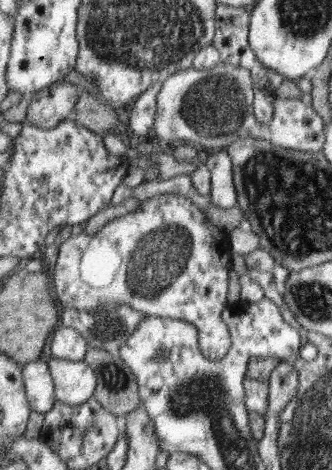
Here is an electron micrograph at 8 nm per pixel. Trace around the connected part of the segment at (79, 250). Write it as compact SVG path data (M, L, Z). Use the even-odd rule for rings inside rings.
M162 194L156 195L146 201L142 201L142 206L134 212L126 214L121 218L114 219L113 222L106 224L98 233L89 236L86 232L78 236L74 236L60 248L58 253L58 260L56 260L56 268L52 270L52 278L54 278L54 295L58 295L58 304L62 308L72 307L79 311L97 310L103 308L106 303L122 303L130 305L134 310L144 313L144 316L156 315L159 317L170 317L171 319L190 321L190 324L197 325L200 330L200 348L201 352L211 361L218 360L224 357L231 347L231 336L229 334L226 322L222 319L222 311L227 305L227 290L229 286L229 273L231 270L232 248L229 242L229 234L221 230L213 222L210 222L192 202L190 199L180 195Z

